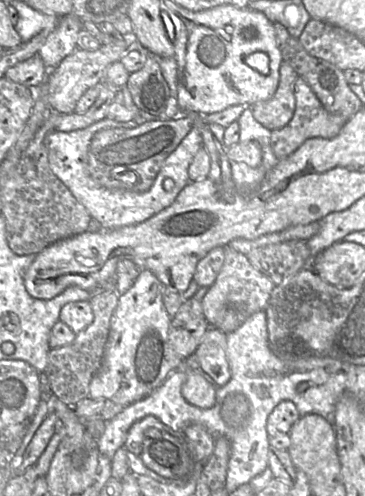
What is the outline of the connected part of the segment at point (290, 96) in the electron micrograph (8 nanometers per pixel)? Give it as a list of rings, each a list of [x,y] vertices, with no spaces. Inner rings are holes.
[[[286,63],[279,69],[279,82],[273,97],[252,106],[253,118],[270,131],[285,127],[294,114],[294,86],[298,75]]]

